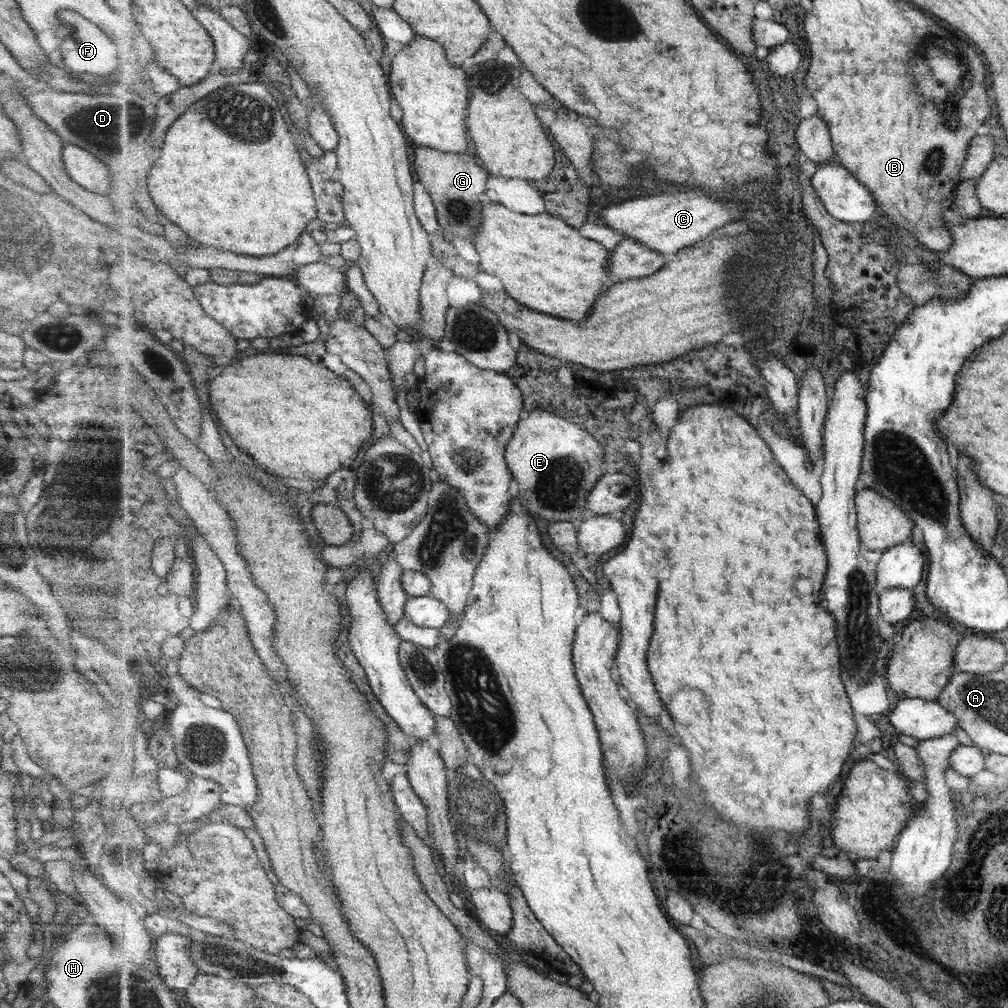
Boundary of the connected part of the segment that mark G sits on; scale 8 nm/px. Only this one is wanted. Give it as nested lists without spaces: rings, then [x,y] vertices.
[[[414,145],[412,156],[416,178],[431,193],[441,226],[450,226],[452,234],[459,238],[468,239],[469,242],[475,240],[483,220],[481,212],[483,212],[483,202],[486,198],[487,178],[491,175],[488,169],[476,156],[467,153],[443,152],[421,145]]]

